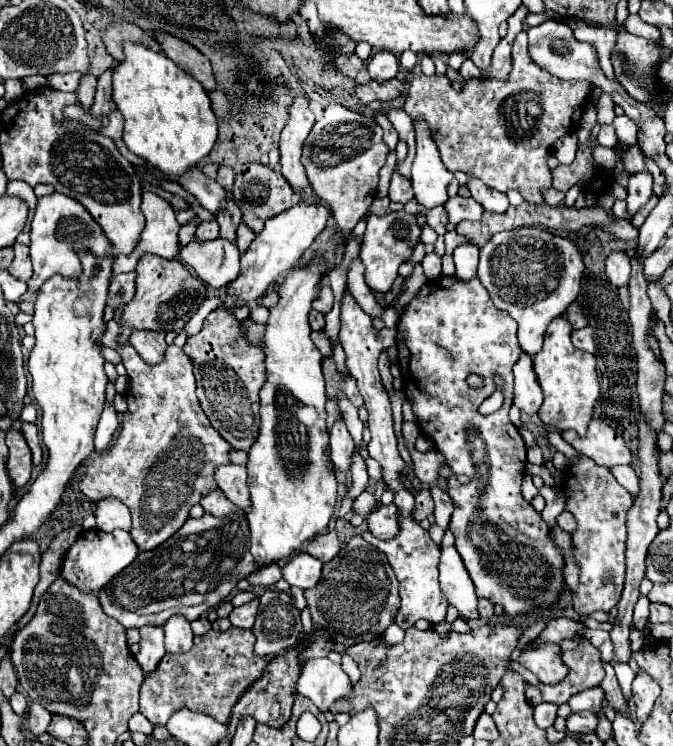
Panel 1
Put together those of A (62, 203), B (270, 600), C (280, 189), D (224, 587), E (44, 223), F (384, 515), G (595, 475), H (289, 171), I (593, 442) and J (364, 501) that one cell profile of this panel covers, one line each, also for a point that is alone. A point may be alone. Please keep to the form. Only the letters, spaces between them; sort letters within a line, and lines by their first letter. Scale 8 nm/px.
A E
B
C
D
F
G
H
I
J

